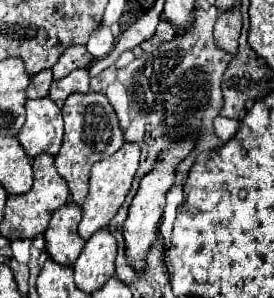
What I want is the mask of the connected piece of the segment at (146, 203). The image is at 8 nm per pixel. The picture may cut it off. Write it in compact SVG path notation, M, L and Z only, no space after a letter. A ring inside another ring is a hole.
M184 139L184 141L176 143L176 145L172 145L168 151L164 151L164 155L160 157L160 163L158 163L148 175L142 177L140 189L138 189L138 193L134 195L132 203L130 203L130 213L128 213L128 219L126 219L126 223L124 223L124 239L126 239L128 261L130 261L134 267L138 267L138 269L142 269L142 267L146 265L146 263L144 263L144 257L146 257L146 253L148 253L148 249L150 249L154 237L156 237L158 219L160 219L162 209L164 209L164 205L166 205L166 193L168 193L168 189L170 189L172 183L174 183L174 169L176 169L176 165L190 153L190 149L192 149L192 141L190 141L190 139Z

